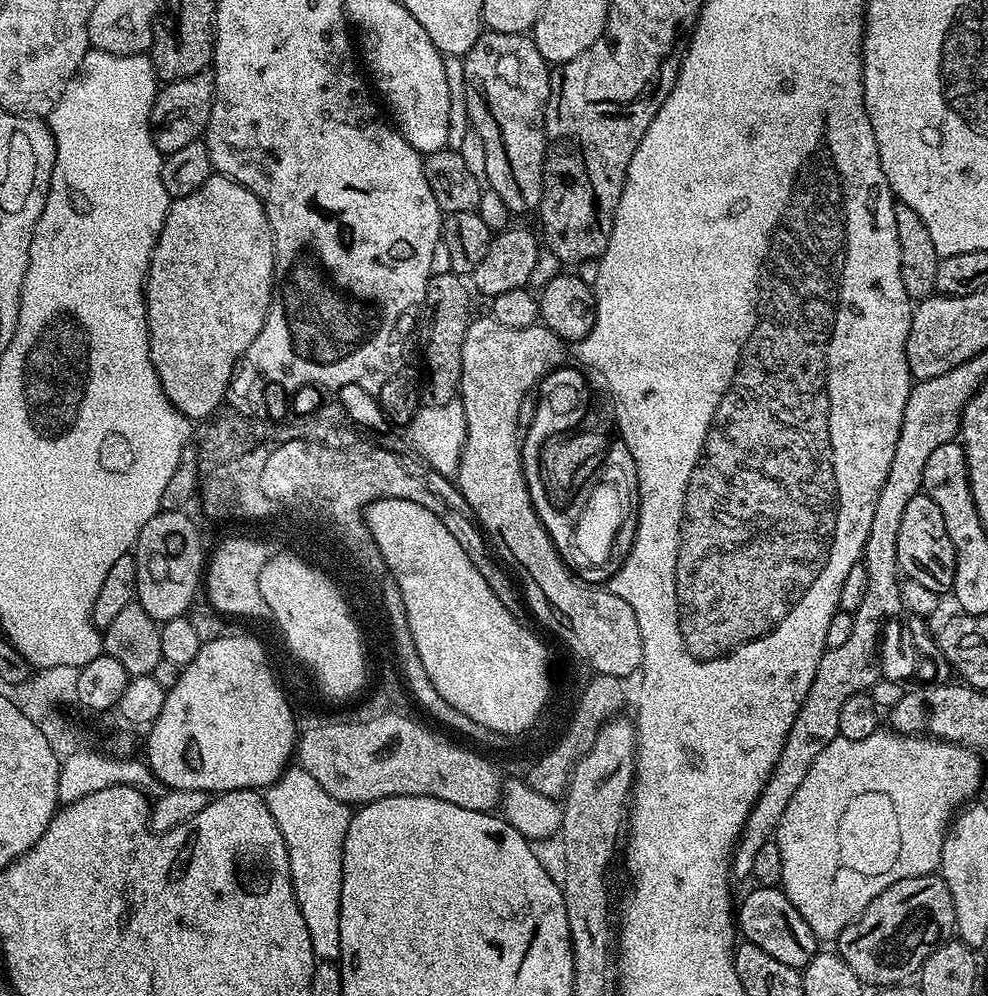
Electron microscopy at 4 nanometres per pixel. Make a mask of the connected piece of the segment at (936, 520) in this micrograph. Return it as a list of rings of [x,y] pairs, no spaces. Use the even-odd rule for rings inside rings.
[[[923,494],[910,498],[902,514],[902,527],[898,530],[898,566],[907,579],[939,594],[951,589],[954,582],[954,542],[946,534],[946,522],[942,510],[934,506],[930,497]]]

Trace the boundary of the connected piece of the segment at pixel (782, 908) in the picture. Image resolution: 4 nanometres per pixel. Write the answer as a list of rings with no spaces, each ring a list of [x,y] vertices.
[[[752,886],[745,894],[744,901],[741,904],[739,901],[738,928],[742,936],[744,932],[743,939],[747,943],[758,946],[758,950],[766,950],[770,958],[778,958],[778,962],[786,962],[786,966],[797,970],[803,970],[816,957],[818,951],[818,938],[810,930],[810,926],[806,926],[806,918],[802,918],[798,910],[794,910],[790,898],[776,886]]]

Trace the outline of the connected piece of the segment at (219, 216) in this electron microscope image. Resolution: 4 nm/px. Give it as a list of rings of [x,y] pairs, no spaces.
[[[213,174],[194,194],[175,197],[168,205],[166,222],[160,231],[158,242],[152,251],[152,261],[148,267],[148,279],[146,281],[146,303],[148,305],[148,345],[150,346],[150,358],[154,370],[160,379],[162,390],[166,398],[184,416],[193,422],[205,420],[211,412],[225,403],[228,395],[228,384],[232,380],[232,373],[236,370],[236,365],[240,362],[245,350],[258,338],[262,326],[268,317],[268,307],[272,305],[272,293],[274,291],[274,277],[276,270],[276,246],[272,242],[272,231],[268,225],[268,219],[264,213],[262,202],[246,186],[234,182],[228,176]]]

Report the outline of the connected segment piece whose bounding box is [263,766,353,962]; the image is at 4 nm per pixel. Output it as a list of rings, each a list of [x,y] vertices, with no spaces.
[[[299,766],[285,768],[263,797],[286,842],[294,898],[298,902],[298,910],[302,910],[306,930],[310,930],[310,946],[317,961],[339,961],[342,850],[346,830],[350,830],[353,809],[338,798],[331,797],[313,774]]]

